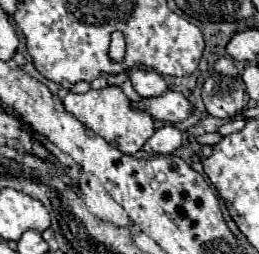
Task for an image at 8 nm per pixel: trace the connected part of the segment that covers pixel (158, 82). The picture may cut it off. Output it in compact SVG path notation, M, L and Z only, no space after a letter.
M132 70L130 72L130 80L134 82L134 90L144 96L144 98L150 98L150 96L162 96L162 92L168 92L168 84L166 80L154 72L154 70Z

